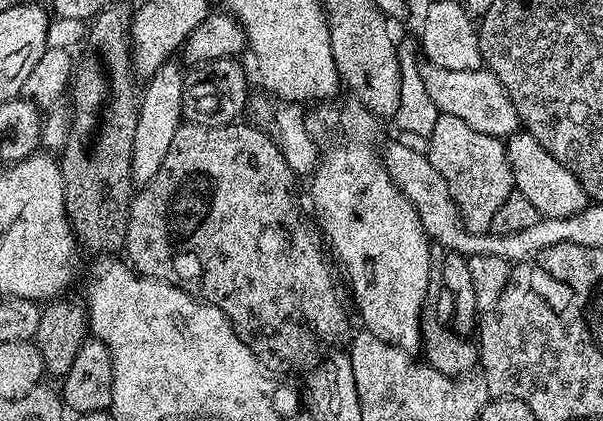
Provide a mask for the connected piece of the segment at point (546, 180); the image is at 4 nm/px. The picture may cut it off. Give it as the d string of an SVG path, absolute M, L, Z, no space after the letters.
M514 132L505 142L505 151L511 164L513 184L516 193L527 196L531 204L535 204L538 215L542 218L566 218L578 214L587 205L587 195L581 182L551 152L547 152L527 133Z

